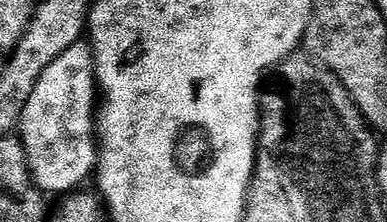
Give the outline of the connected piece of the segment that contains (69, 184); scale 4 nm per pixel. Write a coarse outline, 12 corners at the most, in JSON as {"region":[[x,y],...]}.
{"region":[[95,53],[45,67],[19,120],[35,186],[74,193],[99,163]]}

